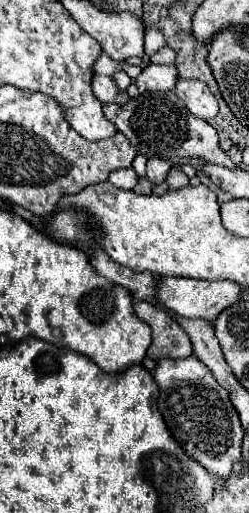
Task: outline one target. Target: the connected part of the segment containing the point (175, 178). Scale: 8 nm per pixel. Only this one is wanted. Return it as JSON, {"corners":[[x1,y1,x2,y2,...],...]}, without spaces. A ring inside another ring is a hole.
{"corners":[[173,168,165,180,169,184,169,190,177,190,177,188,183,188,189,184,189,178,179,170,179,168]]}

